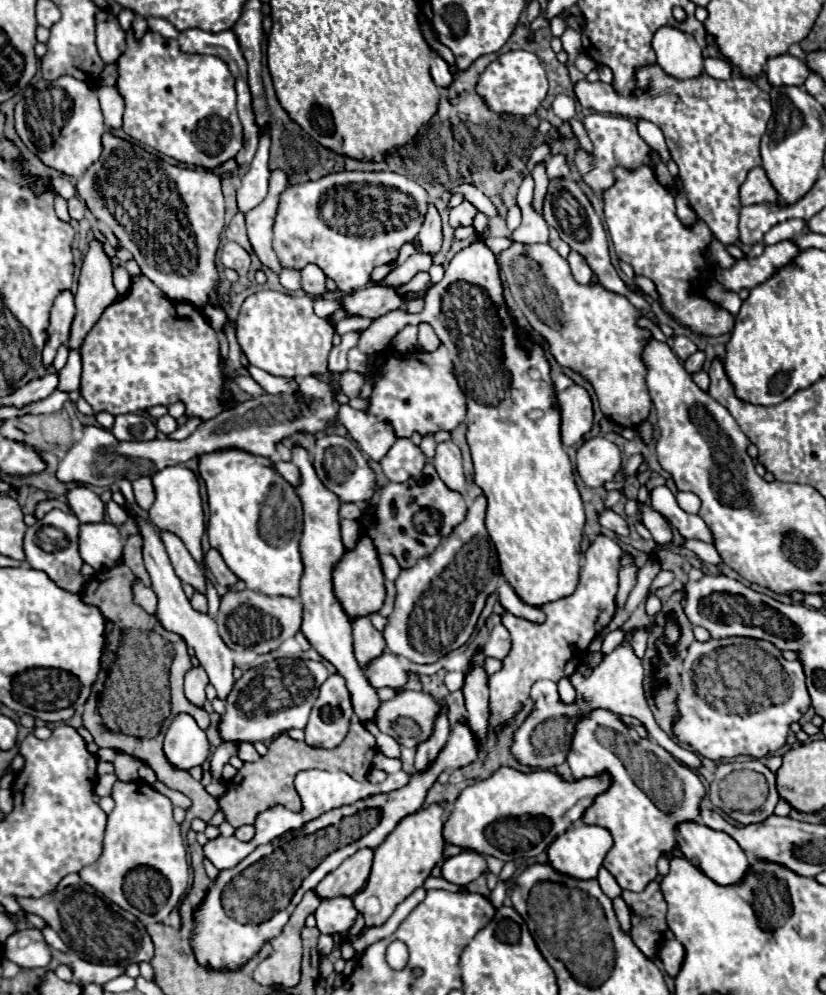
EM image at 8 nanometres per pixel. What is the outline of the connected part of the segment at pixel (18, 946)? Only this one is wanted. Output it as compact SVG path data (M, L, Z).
M24 929L6 939L4 957L18 963L21 968L31 969L37 966L46 967L52 959L52 953L40 929Z

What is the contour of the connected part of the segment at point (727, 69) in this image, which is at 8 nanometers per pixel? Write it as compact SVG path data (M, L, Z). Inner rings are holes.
M704 59L704 71L714 77L714 79L730 79L732 77L732 67L724 59Z

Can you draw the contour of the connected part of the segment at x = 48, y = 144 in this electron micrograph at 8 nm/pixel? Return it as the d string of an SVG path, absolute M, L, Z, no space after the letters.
M64 75L56 81L34 81L22 93L14 109L14 127L24 147L52 167L70 177L82 177L102 153L104 121L96 87Z

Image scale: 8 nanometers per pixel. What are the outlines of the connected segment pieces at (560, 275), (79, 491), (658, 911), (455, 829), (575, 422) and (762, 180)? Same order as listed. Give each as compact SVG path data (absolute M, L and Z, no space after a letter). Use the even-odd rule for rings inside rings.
M512 243L510 249L502 251L500 265L508 289L532 329L548 343L558 365L580 373L594 387L602 413L620 427L638 427L646 421L652 401L646 387L642 351L652 335L648 329L638 327L642 311L636 309L628 297L608 293L598 281L580 285L572 277L568 261L548 243ZM530 291L532 295L526 295Z
M78 485L72 491L68 491L66 497L68 497L70 509L74 509L74 515L82 523L100 523L104 519L104 503L88 487Z
M658 881L646 885L644 891L632 893L622 891L622 899L632 911L632 929L630 937L634 945L648 959L658 957L658 945L668 931L666 925L666 901L662 897Z
M500 767L490 779L478 781L470 787L466 787L446 823L444 823L444 839L448 841L448 845L456 845L468 851L476 851L482 855L491 855L504 862L512 861L512 859L528 859L528 857L536 857L540 855L560 833L566 831L566 827L570 827L572 823L576 823L584 809L592 805L594 797L602 791L606 791L610 785L610 777L608 775L600 775L600 777L592 777L592 779L582 779L582 781L564 781L560 775L552 773L552 771L532 771L532 773L520 773L516 769L510 767ZM502 817L510 817L510 819L534 819L534 817L542 817L544 823L548 825L548 833L540 839L540 843L536 843L534 847L530 847L528 851L522 851L520 847L512 847L512 851L508 851L506 847L502 847L496 839L492 839L488 835L490 827L502 819Z
M580 385L556 393L556 407L560 409L560 439L562 445L576 445L584 433L592 429L592 399Z
M754 167L748 173L744 185L740 187L740 197L744 205L776 201L776 189L772 189L772 183L768 181L768 175L762 167Z

